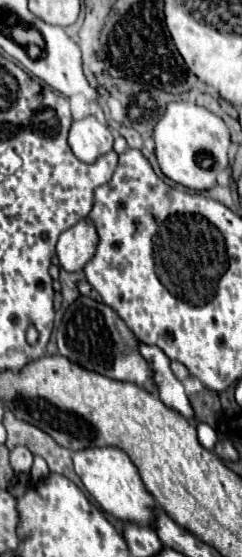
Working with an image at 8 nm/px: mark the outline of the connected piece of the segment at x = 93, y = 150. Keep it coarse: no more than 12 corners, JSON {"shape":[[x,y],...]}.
{"shape":[[94,117],[72,123],[68,145],[94,163],[112,151],[110,127]]}

